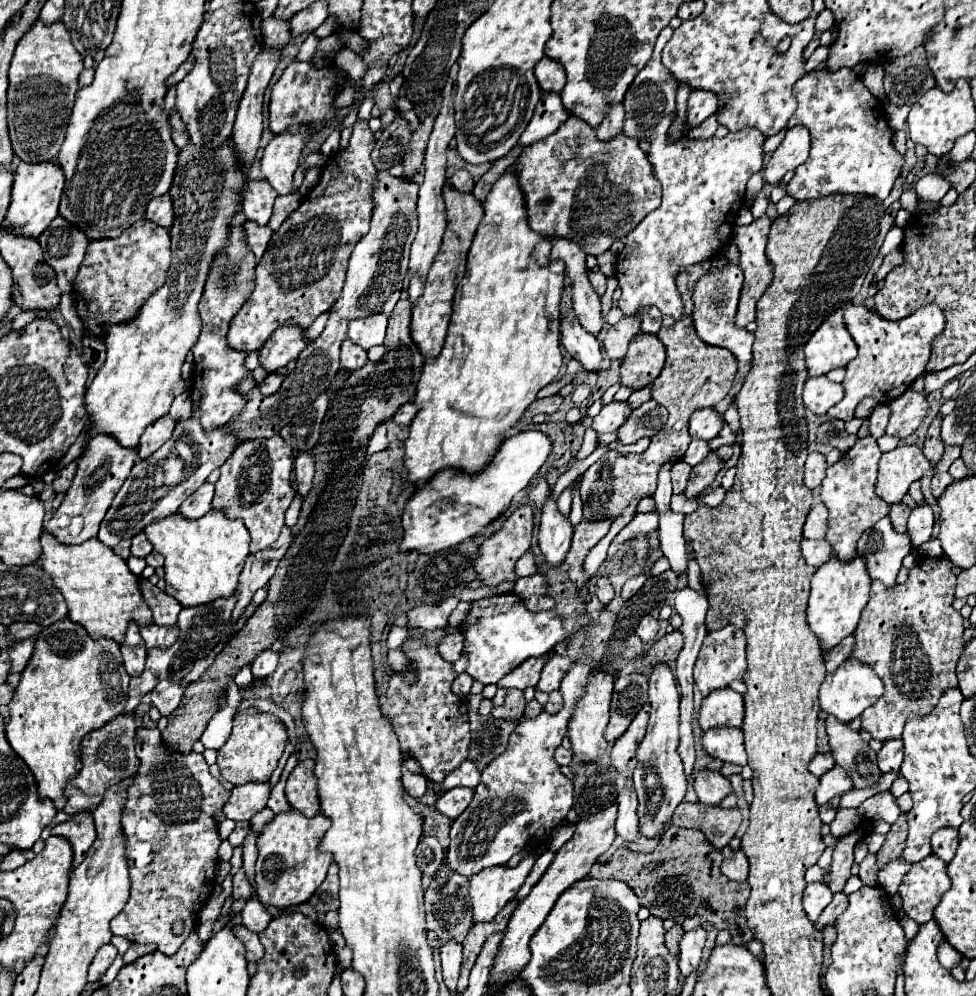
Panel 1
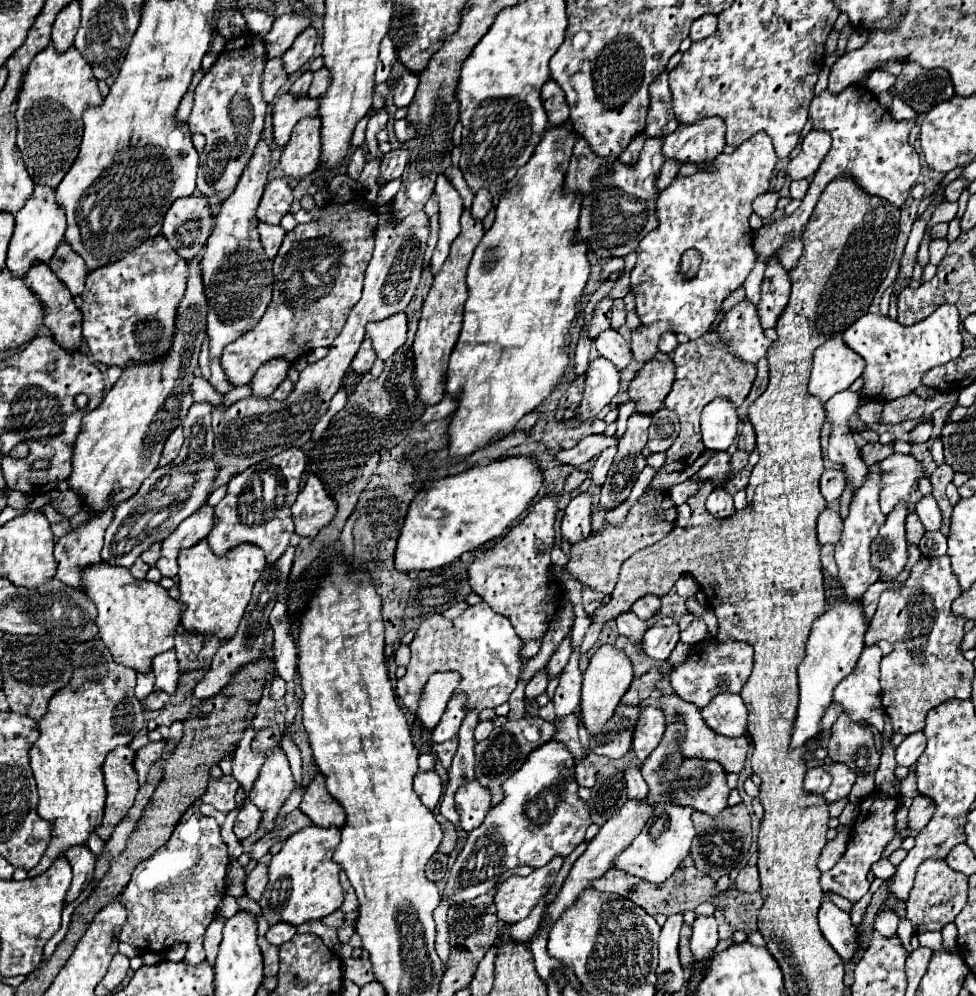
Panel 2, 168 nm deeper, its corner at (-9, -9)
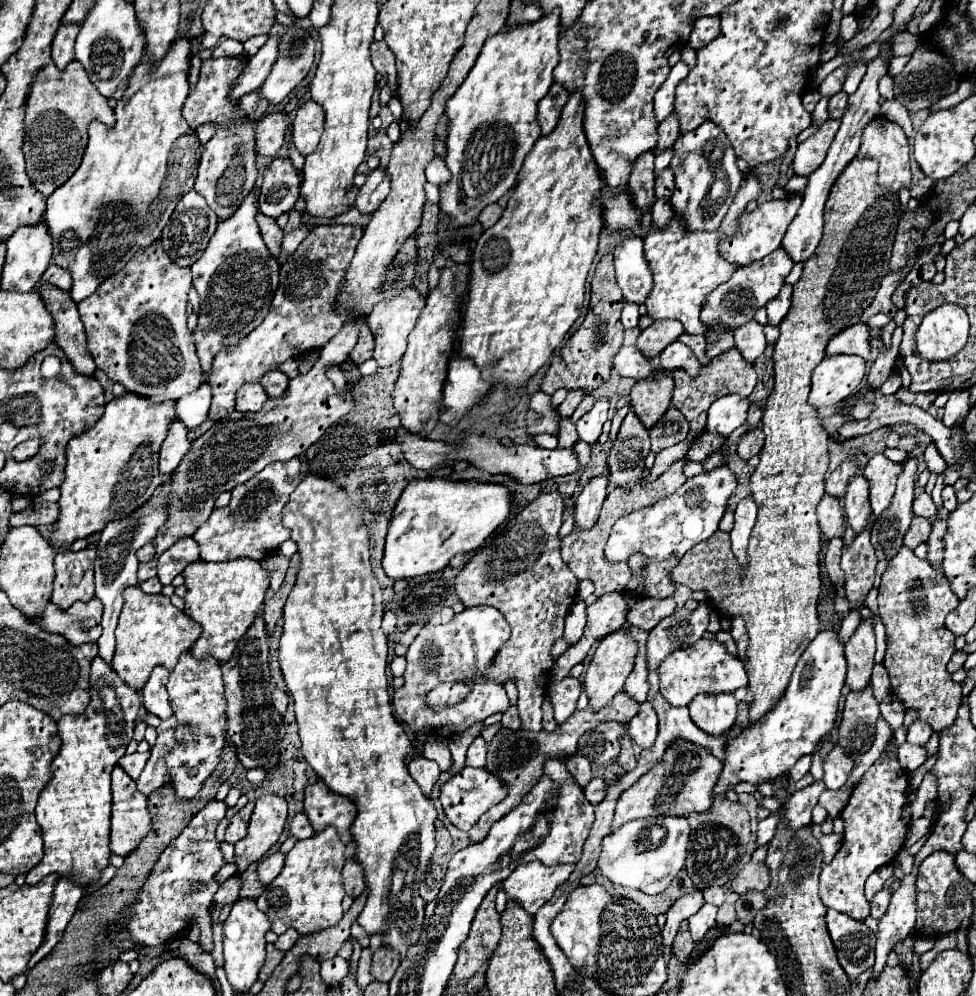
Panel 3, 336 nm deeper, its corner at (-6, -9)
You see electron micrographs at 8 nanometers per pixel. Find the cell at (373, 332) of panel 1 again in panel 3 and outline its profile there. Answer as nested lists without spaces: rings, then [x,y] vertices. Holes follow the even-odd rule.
[[[403,288],[399,294],[395,294],[391,300],[387,302],[379,302],[373,312],[367,318],[367,324],[375,336],[375,354],[373,358],[377,360],[379,366],[393,366],[395,362],[399,362],[407,350],[407,336],[409,332],[415,328],[415,322],[421,314],[425,306],[425,298],[413,288]]]

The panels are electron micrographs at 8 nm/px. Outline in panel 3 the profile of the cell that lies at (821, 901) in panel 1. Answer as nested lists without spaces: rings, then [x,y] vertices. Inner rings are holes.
[[[837,910],[827,912],[827,928],[833,938],[839,964],[849,980],[857,980],[861,972],[869,970],[875,962],[877,936],[863,922],[857,922]]]

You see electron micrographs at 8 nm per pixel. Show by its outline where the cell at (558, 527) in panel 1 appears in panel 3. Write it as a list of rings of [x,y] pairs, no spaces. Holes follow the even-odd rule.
[[[601,474],[587,482],[583,492],[575,502],[575,522],[579,528],[593,528],[599,518],[601,504],[607,498],[609,488],[609,474]]]

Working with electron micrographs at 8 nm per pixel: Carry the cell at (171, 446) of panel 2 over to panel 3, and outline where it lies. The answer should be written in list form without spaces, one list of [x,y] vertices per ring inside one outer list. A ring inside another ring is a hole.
[[[179,420],[171,422],[168,435],[161,445],[161,452],[159,452],[159,468],[165,476],[169,476],[173,472],[173,468],[177,468],[177,464],[181,462],[181,458],[185,456],[189,446],[191,446],[191,442],[187,440],[185,424]]]

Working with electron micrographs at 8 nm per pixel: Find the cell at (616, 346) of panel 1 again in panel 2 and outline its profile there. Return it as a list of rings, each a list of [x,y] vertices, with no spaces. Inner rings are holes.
[[[654,322],[654,324],[648,324],[648,326],[638,326],[632,332],[630,346],[632,346],[632,356],[634,356],[636,362],[644,364],[658,352],[658,338],[664,330],[670,330],[668,324]]]

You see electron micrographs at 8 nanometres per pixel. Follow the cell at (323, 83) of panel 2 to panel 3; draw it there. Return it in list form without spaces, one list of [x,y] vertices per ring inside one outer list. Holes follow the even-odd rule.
[[[307,100],[297,108],[291,138],[303,156],[309,156],[317,148],[319,138],[323,134],[323,126],[325,110],[321,104],[317,104],[315,100]]]

